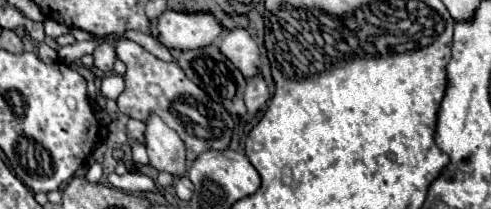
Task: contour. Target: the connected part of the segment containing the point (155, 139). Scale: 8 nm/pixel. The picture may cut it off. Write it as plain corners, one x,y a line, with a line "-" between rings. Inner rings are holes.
151,114
151,118
147,120
145,140
147,140
149,162
153,168
165,170
173,176
183,176
187,172
183,140
155,114

